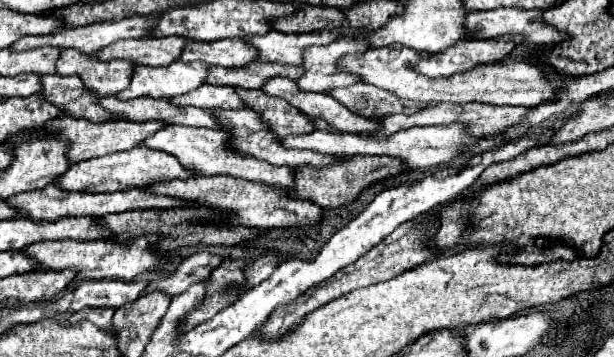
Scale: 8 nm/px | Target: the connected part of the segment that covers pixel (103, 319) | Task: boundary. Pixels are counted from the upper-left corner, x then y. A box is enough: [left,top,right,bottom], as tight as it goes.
[67,309,115,329]

